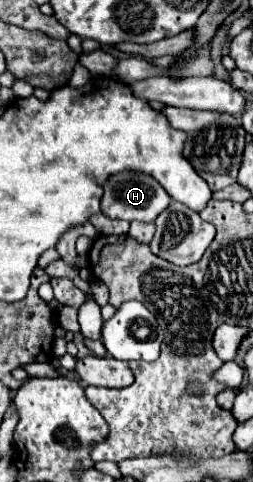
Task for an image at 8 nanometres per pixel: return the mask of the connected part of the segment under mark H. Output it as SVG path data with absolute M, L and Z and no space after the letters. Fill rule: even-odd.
M121 171L121 173L109 175L109 179L103 183L101 213L107 215L109 219L151 223L169 203L171 203L171 197L167 195L167 191L151 175L145 175L141 171Z

